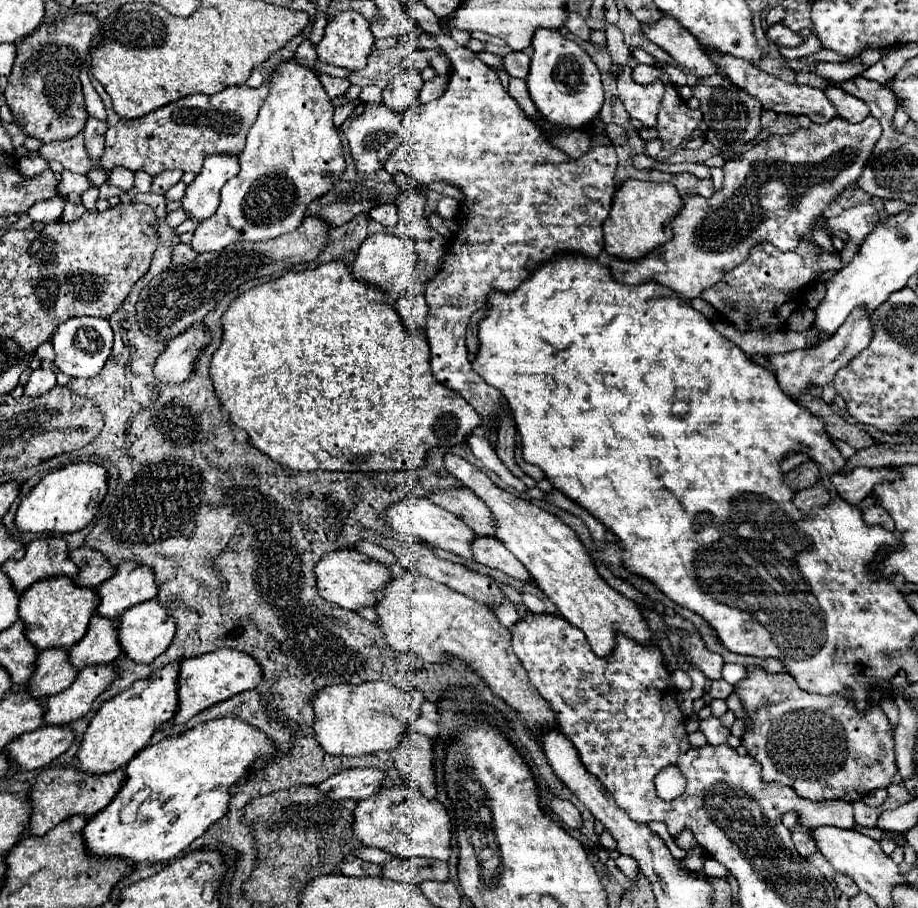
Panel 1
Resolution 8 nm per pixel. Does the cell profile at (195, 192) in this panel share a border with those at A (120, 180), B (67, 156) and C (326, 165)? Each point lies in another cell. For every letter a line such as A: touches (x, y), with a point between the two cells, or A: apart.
A: apart
B: touches (216, 154)
C: touches (221, 188)

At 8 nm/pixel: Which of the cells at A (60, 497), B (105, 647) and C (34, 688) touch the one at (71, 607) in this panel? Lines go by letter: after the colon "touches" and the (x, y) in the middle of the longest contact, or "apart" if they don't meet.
A: apart
B: touches (84, 633)
C: touches (53, 648)

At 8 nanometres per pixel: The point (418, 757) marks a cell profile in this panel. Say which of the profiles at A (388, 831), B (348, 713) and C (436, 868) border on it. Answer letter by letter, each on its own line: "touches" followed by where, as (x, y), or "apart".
A: touches (420, 791)
B: touches (399, 742)
C: apart

